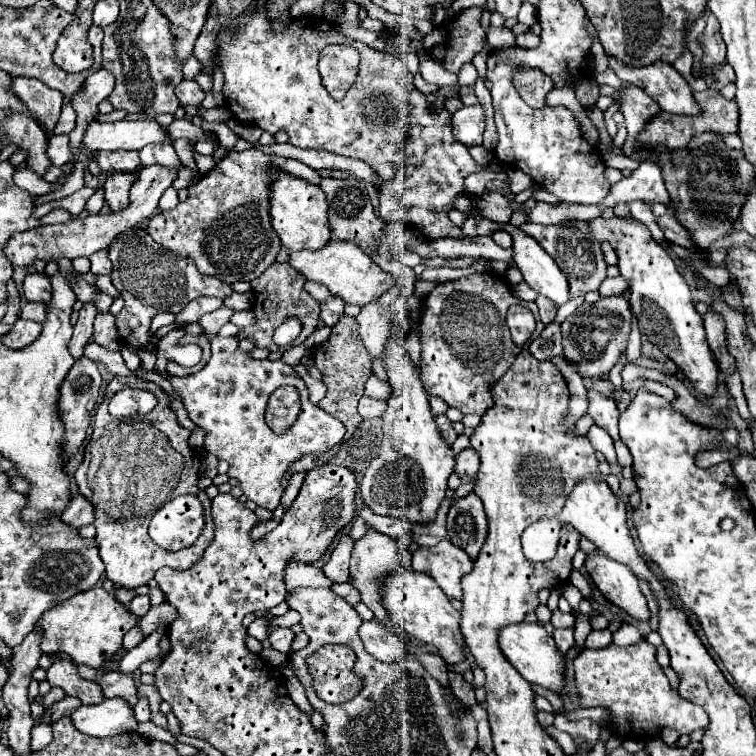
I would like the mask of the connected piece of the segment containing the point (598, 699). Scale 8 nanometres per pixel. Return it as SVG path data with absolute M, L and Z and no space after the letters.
M641 639L631 647L609 645L605 649L583 649L575 657L575 685L579 691L579 709L605 707L609 711L609 731L619 739L645 741L657 737L665 727L691 735L697 729L709 727L705 709L693 705L669 685L655 659L655 647Z

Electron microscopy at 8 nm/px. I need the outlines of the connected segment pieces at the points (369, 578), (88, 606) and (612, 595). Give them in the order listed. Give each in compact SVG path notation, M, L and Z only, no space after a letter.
M367 527L367 533L355 541L351 551L351 583L361 591L361 601L375 613L375 619L381 623L389 623L389 615L379 605L379 579L391 571L399 569L399 543L397 539L389 539L389 535L381 535L379 531L373 531L373 527Z
M101 585L85 593L77 593L59 607L45 611L37 621L41 635L41 651L43 653L67 653L75 663L85 663L89 667L99 669L105 659L109 659L115 651L121 649L123 635L137 625L137 617L127 613L127 609L115 601Z
M595 551L585 559L585 569L611 603L639 621L649 621L647 601L639 591L637 577L629 571L629 567L609 559L601 551Z

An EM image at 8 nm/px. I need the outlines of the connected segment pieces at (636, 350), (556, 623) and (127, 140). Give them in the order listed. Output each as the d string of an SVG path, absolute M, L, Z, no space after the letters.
M633 321L633 329L631 329L631 339L629 339L629 347L627 347L627 359L635 361L641 355L641 331L637 327L637 323Z
M555 611L555 613L553 613L553 627L567 629L567 627L573 627L573 625L575 625L575 615L561 613L561 611Z
M91 121L83 145L89 147L91 151L101 151L101 149L135 149L139 151L141 147L149 143L173 143L165 127L161 127L157 121L117 121L117 123L97 123Z

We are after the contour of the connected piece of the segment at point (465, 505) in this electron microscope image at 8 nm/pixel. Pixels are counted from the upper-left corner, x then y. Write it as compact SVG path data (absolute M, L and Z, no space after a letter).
M469 493L451 505L447 515L447 537L471 559L479 555L487 537L487 517L481 499L475 493Z

